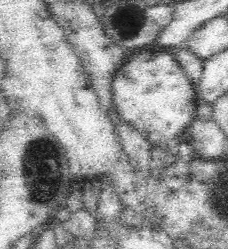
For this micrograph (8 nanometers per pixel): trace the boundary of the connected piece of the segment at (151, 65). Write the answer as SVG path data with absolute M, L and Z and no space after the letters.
M170 50L138 52L125 60L112 81L114 114L139 131L152 146L165 145L188 131L199 103L195 84L186 77Z

